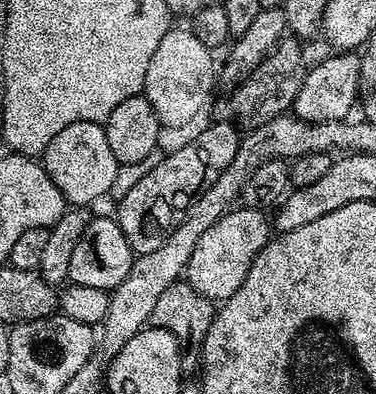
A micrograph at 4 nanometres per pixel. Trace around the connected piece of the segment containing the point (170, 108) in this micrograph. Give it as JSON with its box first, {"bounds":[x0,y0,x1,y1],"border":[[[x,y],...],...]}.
{"bounds":[142,27,216,130],"border":[[[172,27],[160,39],[152,60],[148,62],[148,75],[144,75],[142,93],[152,103],[156,119],[167,130],[182,129],[202,108],[214,89],[216,81],[215,54],[200,39],[196,39],[193,28]]]}

